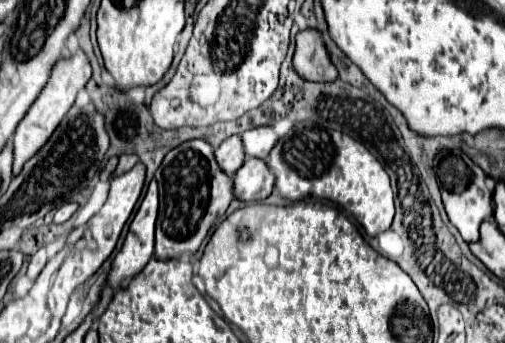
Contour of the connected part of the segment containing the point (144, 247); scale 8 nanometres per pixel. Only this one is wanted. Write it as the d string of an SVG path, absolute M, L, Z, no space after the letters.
M153 181L147 189L143 203L139 205L139 209L131 221L125 243L113 261L113 267L111 267L109 279L107 279L107 287L119 289L123 279L137 275L151 259L157 211L159 211L159 199L157 199L157 187Z

